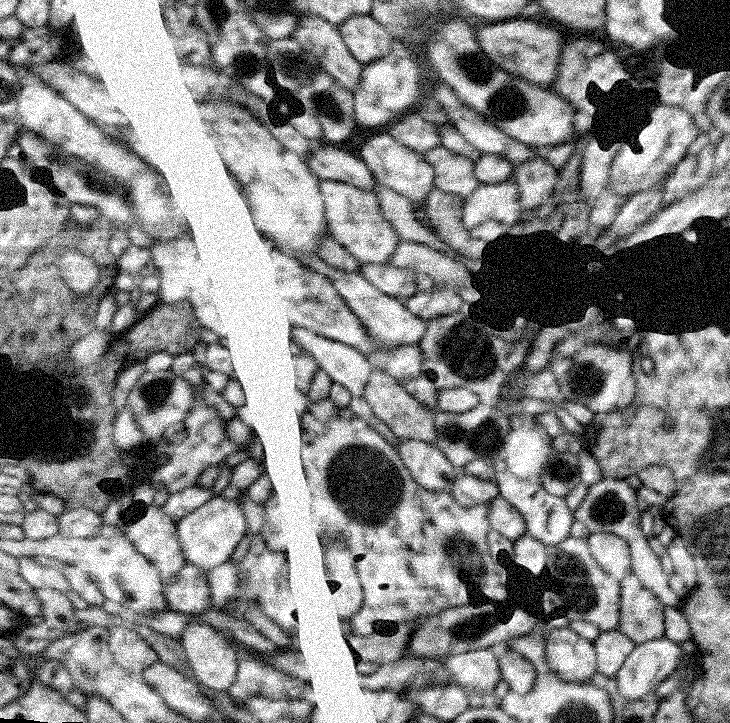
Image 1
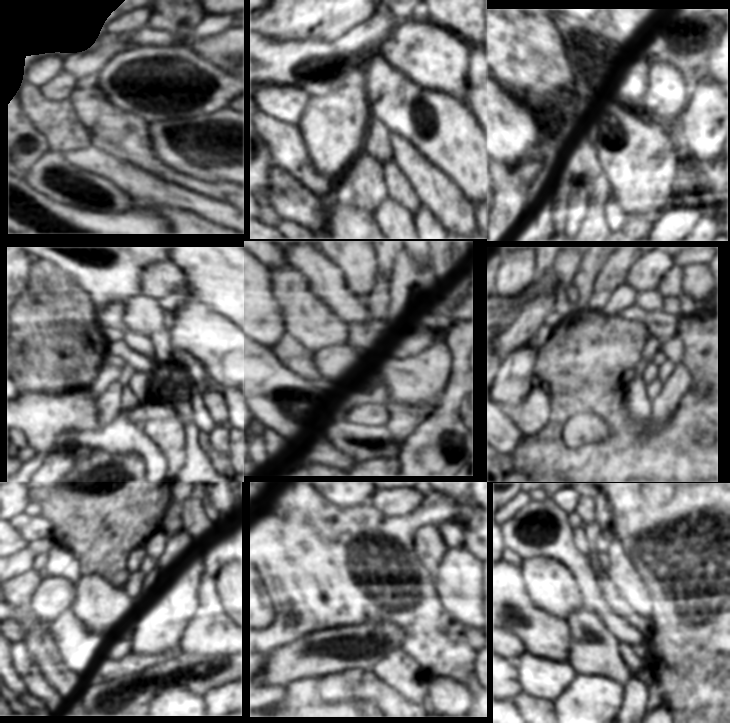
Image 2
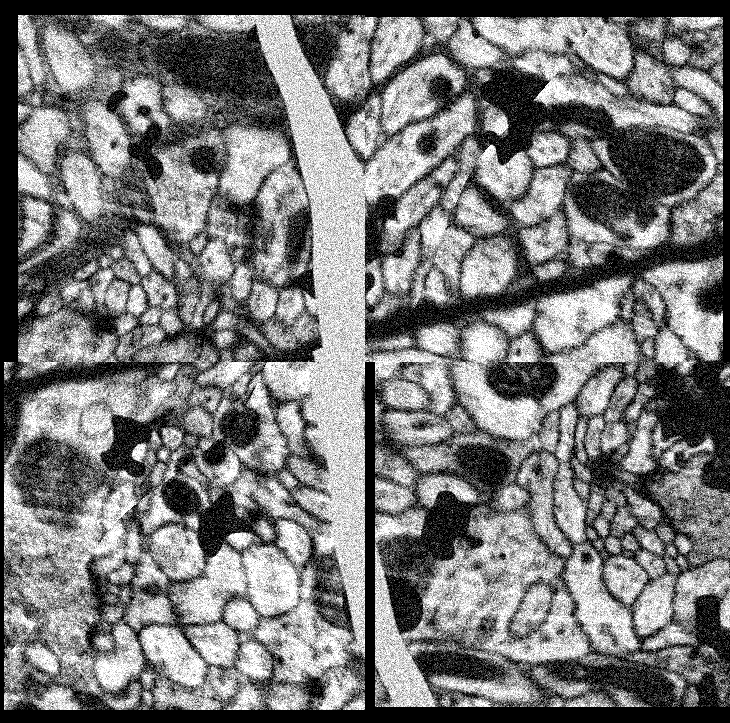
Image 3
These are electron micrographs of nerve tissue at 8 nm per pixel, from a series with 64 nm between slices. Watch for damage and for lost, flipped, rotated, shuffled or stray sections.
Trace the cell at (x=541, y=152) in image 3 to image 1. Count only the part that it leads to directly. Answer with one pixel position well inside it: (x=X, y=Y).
(x=367, y=38)

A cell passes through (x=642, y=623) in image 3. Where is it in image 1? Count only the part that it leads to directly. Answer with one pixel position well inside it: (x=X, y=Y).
(x=154, y=534)

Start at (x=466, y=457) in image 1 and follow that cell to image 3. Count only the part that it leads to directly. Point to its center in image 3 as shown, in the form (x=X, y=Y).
(x=424, y=427)

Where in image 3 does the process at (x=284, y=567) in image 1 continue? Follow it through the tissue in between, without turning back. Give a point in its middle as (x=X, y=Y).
(x=534, y=605)

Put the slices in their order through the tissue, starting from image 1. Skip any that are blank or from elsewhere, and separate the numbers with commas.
1, 2, 3

